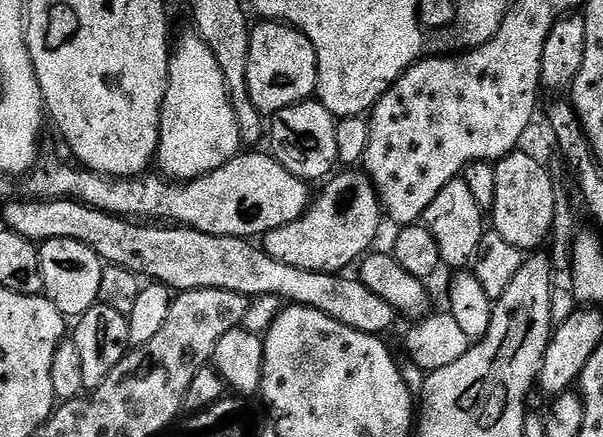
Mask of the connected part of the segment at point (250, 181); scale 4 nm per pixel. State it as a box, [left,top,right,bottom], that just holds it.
[27,152,310,240]

